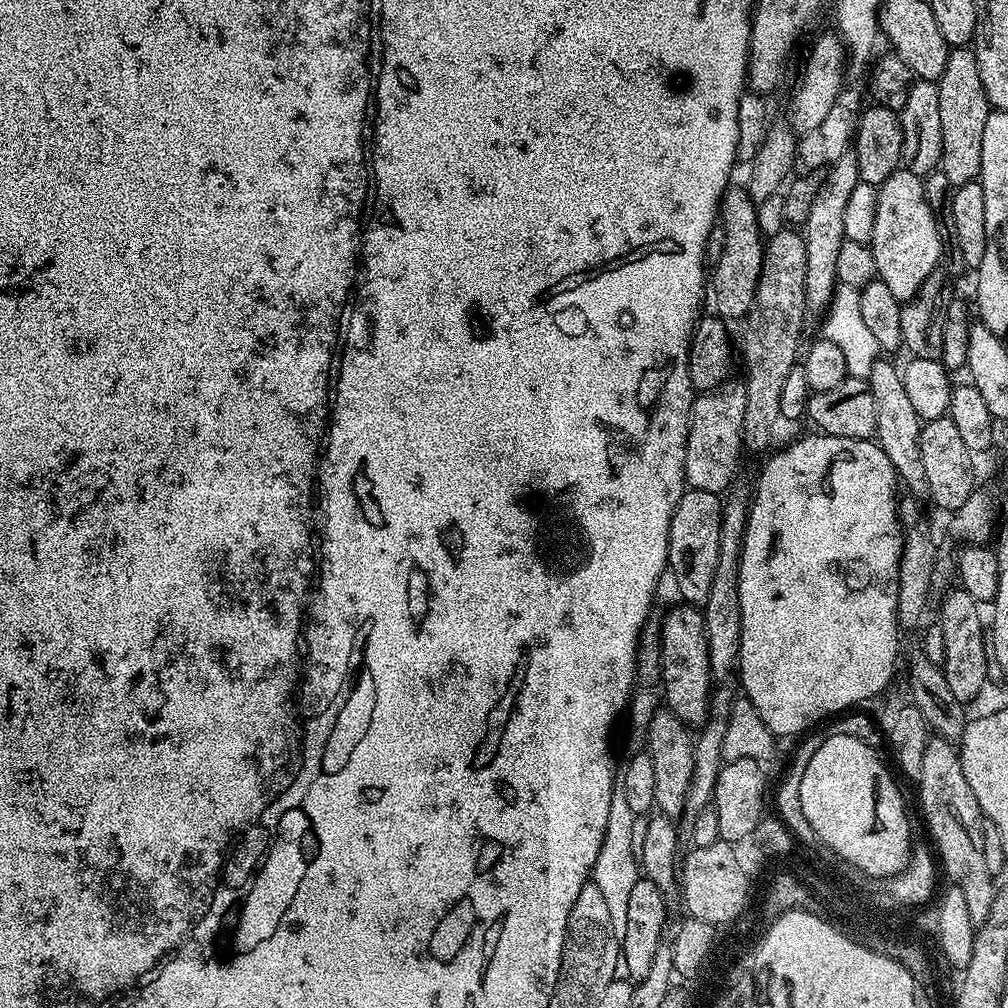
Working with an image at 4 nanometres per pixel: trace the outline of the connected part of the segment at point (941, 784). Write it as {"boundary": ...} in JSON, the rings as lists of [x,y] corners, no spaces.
{"boundary":[[[933,735],[922,754],[922,770],[918,777],[920,783],[920,808],[924,811],[924,820],[928,823],[928,832],[936,843],[935,855],[939,867],[949,876],[951,883],[966,897],[966,906],[970,906],[970,922],[982,925],[990,914],[990,906],[998,891],[994,877],[986,870],[986,858],[982,854],[982,838],[986,817],[980,811],[962,774],[962,762],[957,747],[941,736]]]}

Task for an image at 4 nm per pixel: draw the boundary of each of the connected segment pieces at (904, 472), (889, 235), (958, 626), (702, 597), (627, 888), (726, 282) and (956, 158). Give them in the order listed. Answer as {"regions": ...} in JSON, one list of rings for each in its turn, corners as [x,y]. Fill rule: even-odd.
{"regions":[[[[884,358],[877,363],[866,379],[870,394],[874,394],[874,415],[876,417],[875,443],[890,458],[899,483],[909,488],[911,495],[923,497],[928,491],[926,469],[922,466],[922,450],[920,449],[920,430],[922,421],[918,410],[910,403],[910,397],[904,389],[904,378],[899,367],[891,364],[891,359]]],[[[898,170],[886,178],[884,184],[878,188],[878,210],[874,214],[874,234],[870,245],[874,254],[874,266],[879,280],[886,282],[886,286],[902,302],[912,300],[918,294],[918,290],[930,278],[932,272],[937,271],[940,264],[942,245],[940,243],[940,231],[936,225],[936,219],[932,208],[928,204],[928,198],[924,195],[924,180],[907,170]]],[[[953,587],[948,594],[949,596],[940,604],[940,617],[938,617],[942,638],[946,638],[946,658],[942,667],[946,686],[950,686],[954,698],[958,698],[960,704],[968,706],[983,690],[984,684],[989,683],[990,648],[986,643],[986,620],[985,617],[984,620],[980,617],[981,605],[977,604],[974,598],[970,598],[970,594],[966,594],[963,588]]],[[[688,488],[684,491],[674,510],[668,535],[668,568],[676,575],[676,588],[680,591],[679,599],[683,603],[702,606],[706,602],[706,598],[710,598],[710,582],[714,582],[714,570],[718,567],[721,511],[722,500],[717,493],[697,488]]],[[[619,787],[611,794],[609,817],[606,820],[606,833],[603,835],[602,847],[598,858],[595,859],[590,876],[592,882],[598,886],[609,909],[610,923],[613,925],[614,934],[622,938],[627,929],[627,905],[634,885],[642,879],[642,869],[639,860],[633,851],[633,827],[638,821],[638,816],[630,810]]],[[[729,186],[720,199],[718,224],[726,238],[722,258],[710,272],[710,292],[716,295],[715,311],[721,317],[747,317],[756,297],[756,287],[760,281],[760,271],[764,265],[765,237],[760,234],[758,226],[757,203],[748,196],[747,187]]],[[[971,47],[952,48],[949,51],[946,68],[942,70],[936,89],[942,117],[942,158],[939,171],[946,174],[952,185],[959,186],[979,177],[982,166],[982,130],[986,130],[986,118],[990,111],[986,90],[982,86],[982,74],[978,74],[978,58]]]]}

